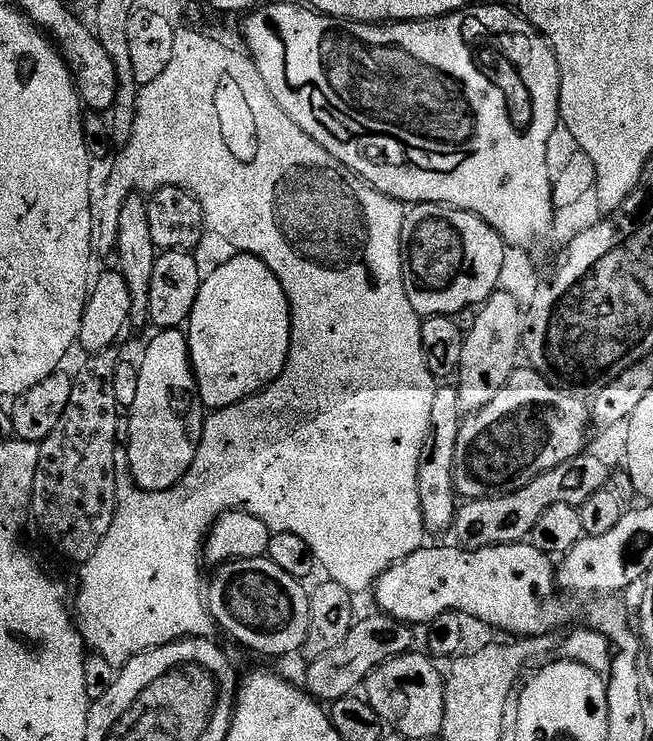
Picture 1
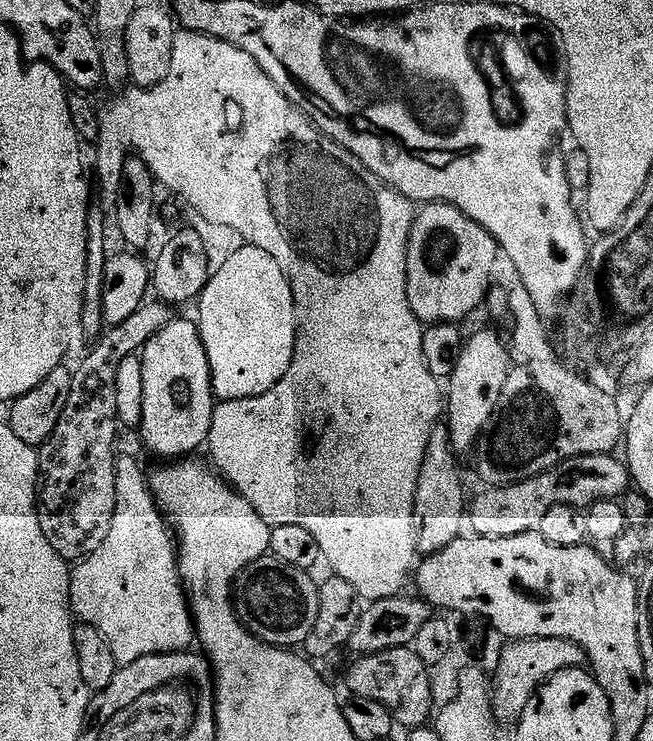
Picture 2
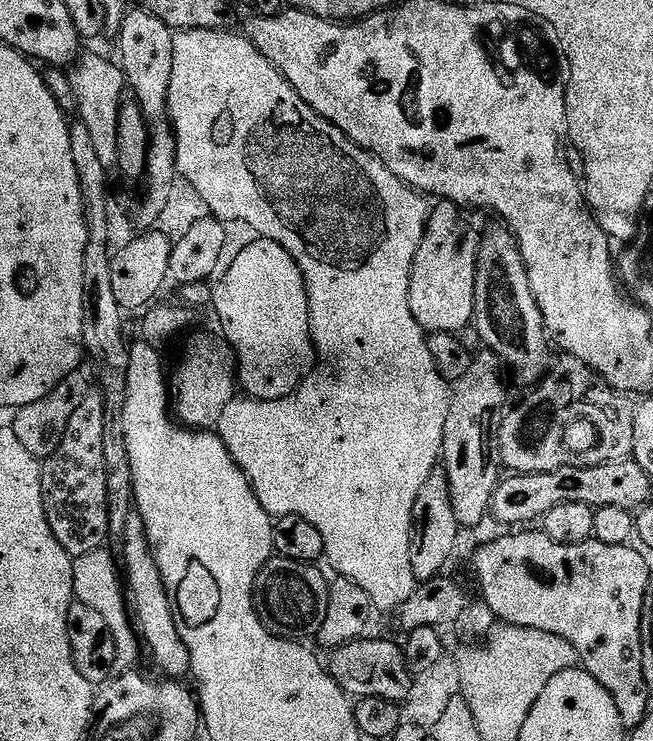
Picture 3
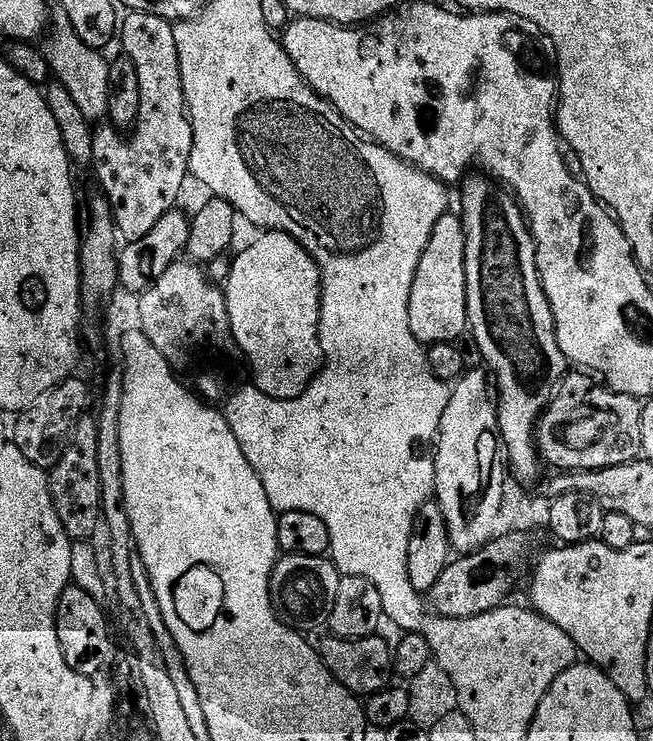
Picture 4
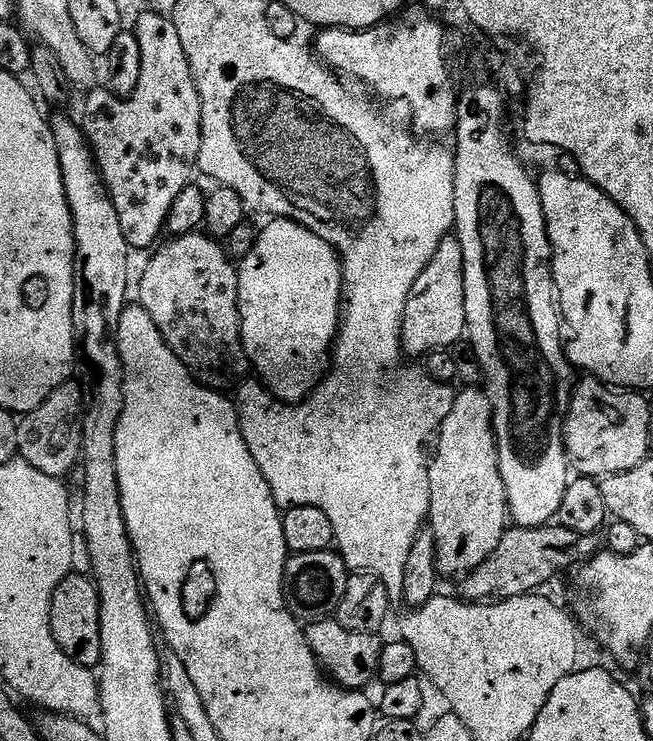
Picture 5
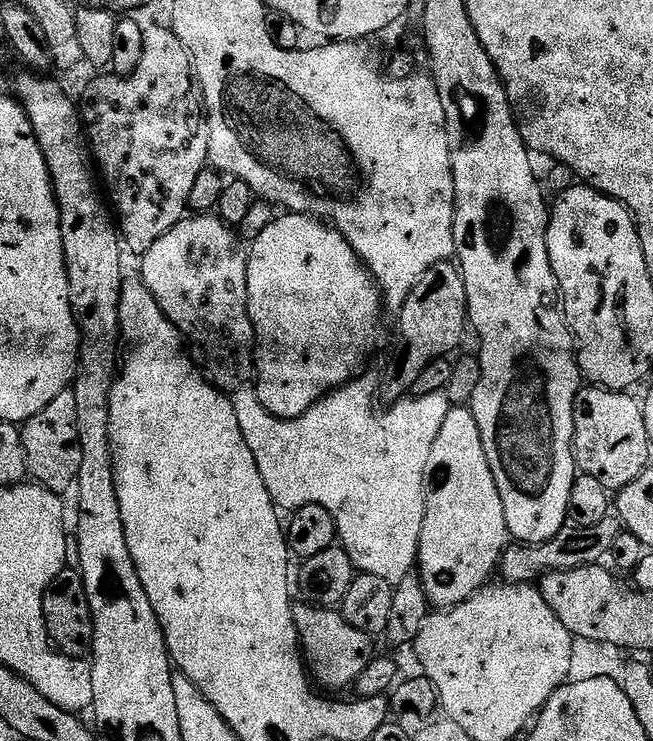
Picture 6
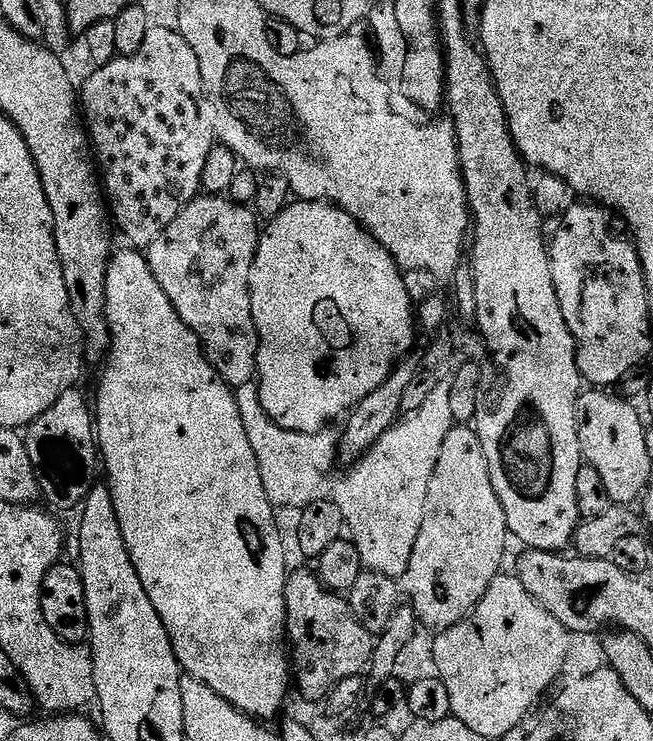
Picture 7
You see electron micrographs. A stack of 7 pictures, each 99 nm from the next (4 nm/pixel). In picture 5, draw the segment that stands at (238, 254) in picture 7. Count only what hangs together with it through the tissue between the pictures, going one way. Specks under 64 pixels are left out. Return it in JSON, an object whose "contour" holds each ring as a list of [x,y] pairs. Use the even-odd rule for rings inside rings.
{"contour":[[[189,234],[186,236],[178,236],[169,239],[169,244],[165,248],[157,247],[155,251],[151,253],[152,261],[144,268],[144,273],[140,276],[140,300],[138,300],[139,307],[146,310],[146,314],[150,316],[156,329],[160,332],[161,338],[164,339],[164,343],[170,346],[170,350],[173,352],[189,373],[199,383],[213,389],[213,390],[225,390],[224,388],[232,388],[240,379],[243,378],[247,372],[250,372],[250,365],[248,362],[248,356],[244,352],[244,344],[240,340],[240,311],[238,310],[238,304],[236,302],[236,274],[237,269],[234,267],[233,261],[223,247],[220,248],[215,239],[207,234]]]}

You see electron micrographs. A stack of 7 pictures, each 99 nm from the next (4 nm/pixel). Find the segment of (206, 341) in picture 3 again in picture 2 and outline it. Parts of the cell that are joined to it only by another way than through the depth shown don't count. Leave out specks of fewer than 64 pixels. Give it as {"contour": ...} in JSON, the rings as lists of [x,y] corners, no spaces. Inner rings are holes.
{"contour":[[[177,318],[172,323],[168,324],[168,326],[160,329],[154,335],[151,340],[145,345],[140,353],[141,361],[140,365],[142,366],[142,402],[140,405],[142,406],[142,414],[140,415],[140,422],[138,425],[138,431],[140,431],[140,436],[144,439],[144,444],[149,448],[150,451],[153,452],[156,456],[161,456],[161,461],[164,462],[176,462],[181,458],[191,457],[192,452],[196,452],[205,447],[208,442],[208,435],[210,434],[210,426],[212,425],[212,419],[214,418],[214,410],[217,406],[217,399],[214,393],[212,393],[212,375],[210,374],[210,364],[209,359],[206,355],[206,348],[202,345],[202,338],[200,334],[199,325],[192,319],[183,320],[183,318]]]}

